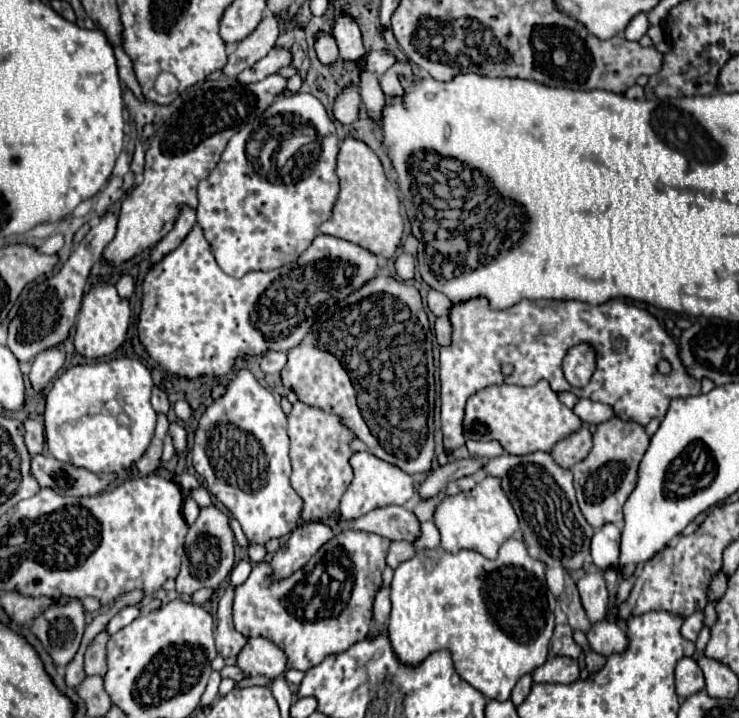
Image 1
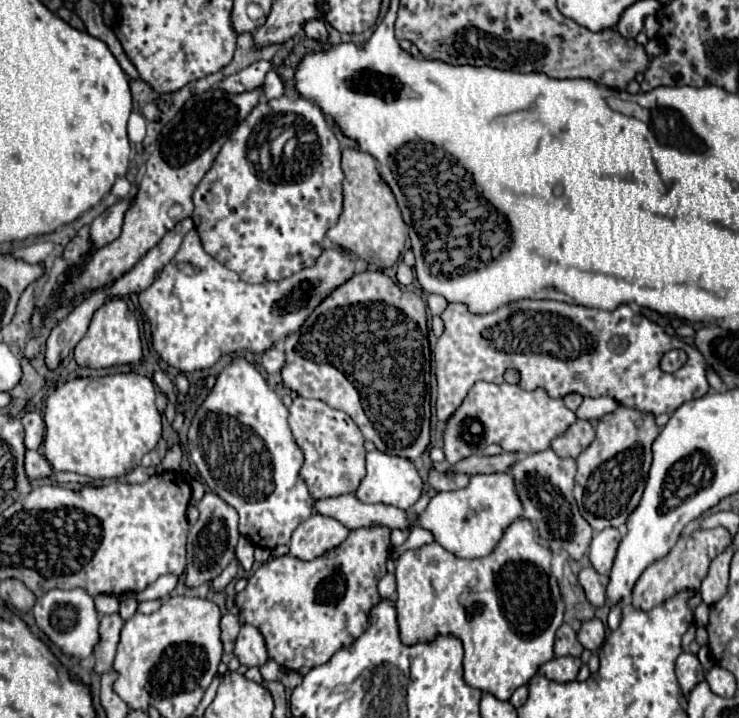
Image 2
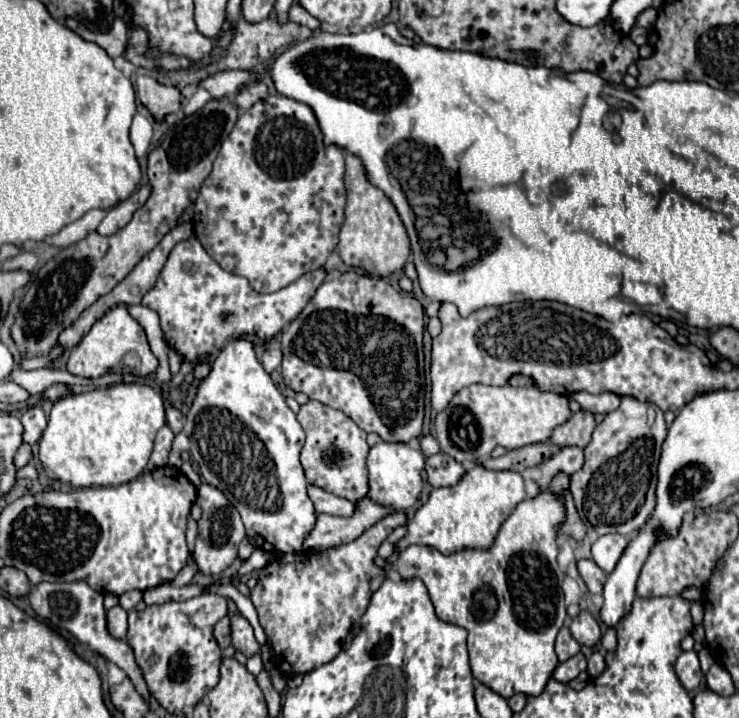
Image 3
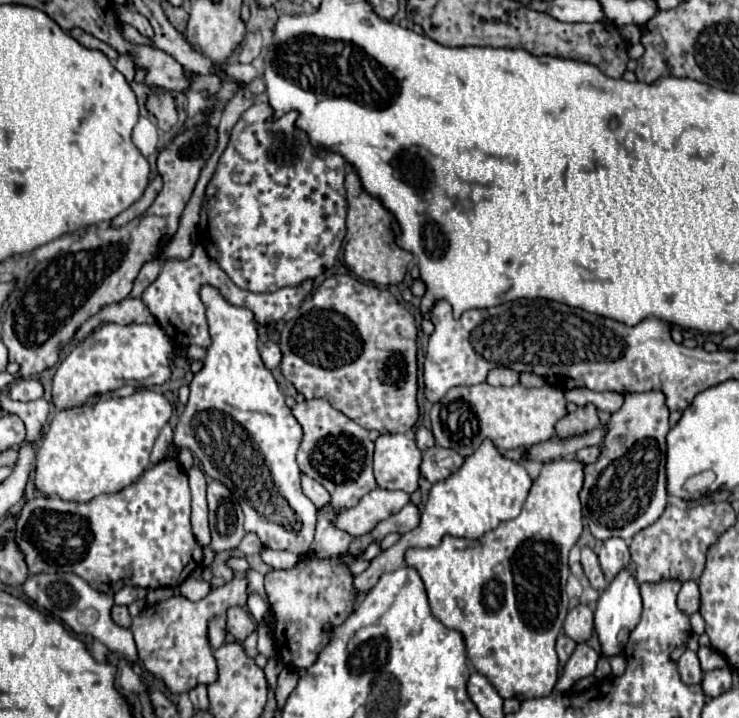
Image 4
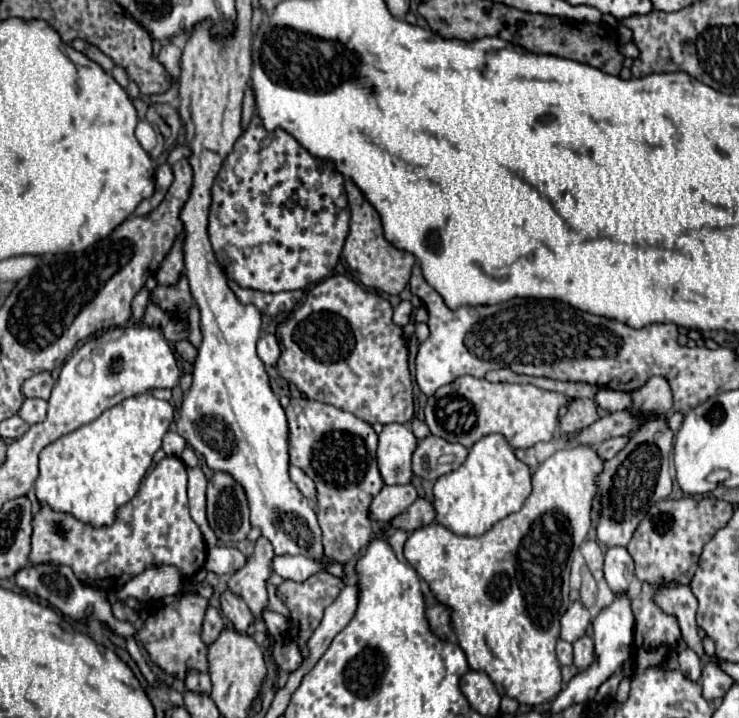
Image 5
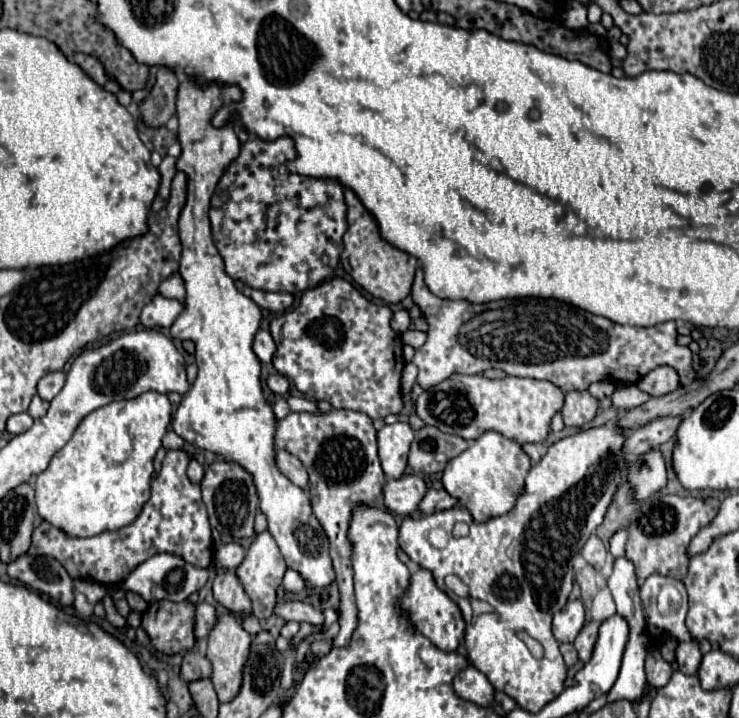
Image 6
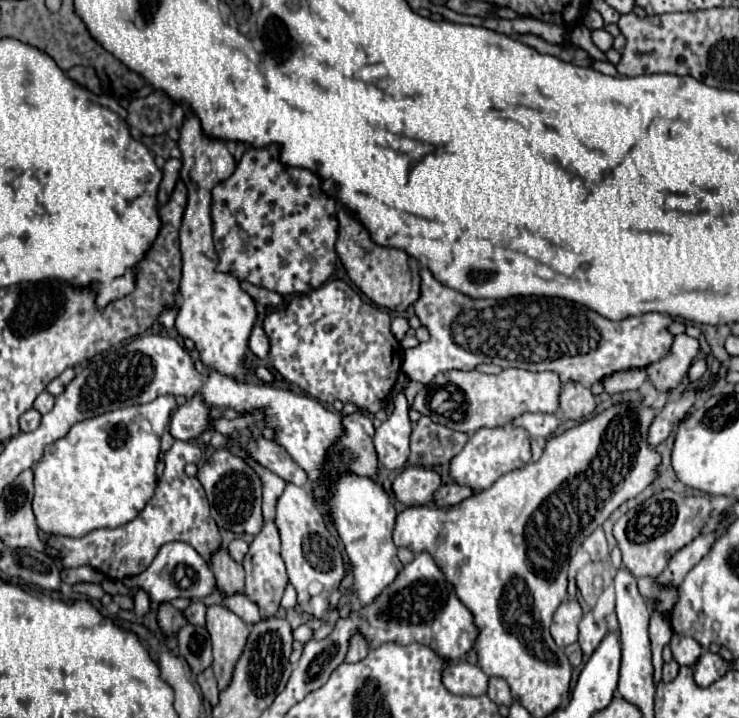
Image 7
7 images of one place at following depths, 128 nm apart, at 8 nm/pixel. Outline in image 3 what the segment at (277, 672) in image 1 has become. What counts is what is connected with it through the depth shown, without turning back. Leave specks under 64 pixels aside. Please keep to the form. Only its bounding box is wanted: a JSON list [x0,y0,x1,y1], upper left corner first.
[230,614,260,658]

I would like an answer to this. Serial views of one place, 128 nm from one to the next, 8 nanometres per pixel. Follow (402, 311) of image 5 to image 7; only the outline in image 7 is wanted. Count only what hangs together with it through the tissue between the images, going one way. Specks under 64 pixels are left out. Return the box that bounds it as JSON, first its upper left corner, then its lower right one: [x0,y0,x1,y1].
[392,316,408,340]

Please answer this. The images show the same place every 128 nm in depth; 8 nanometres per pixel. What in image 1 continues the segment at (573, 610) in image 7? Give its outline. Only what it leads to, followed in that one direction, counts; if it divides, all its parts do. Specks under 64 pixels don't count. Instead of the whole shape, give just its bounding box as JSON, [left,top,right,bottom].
[586,620,628,656]

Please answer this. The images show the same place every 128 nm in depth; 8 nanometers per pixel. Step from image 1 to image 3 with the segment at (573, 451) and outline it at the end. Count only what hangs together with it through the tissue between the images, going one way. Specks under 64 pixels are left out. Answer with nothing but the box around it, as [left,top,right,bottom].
[550,410,596,448]

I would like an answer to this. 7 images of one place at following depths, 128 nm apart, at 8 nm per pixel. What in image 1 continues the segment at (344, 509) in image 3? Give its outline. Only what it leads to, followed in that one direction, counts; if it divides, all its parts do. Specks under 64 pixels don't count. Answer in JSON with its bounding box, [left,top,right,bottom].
[338,506,420,542]

